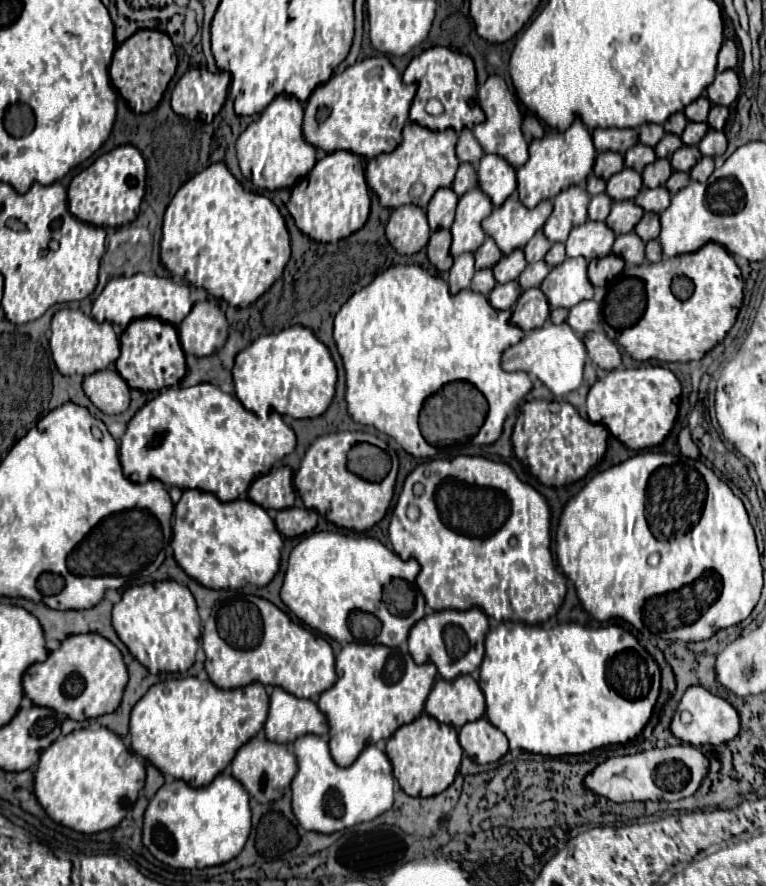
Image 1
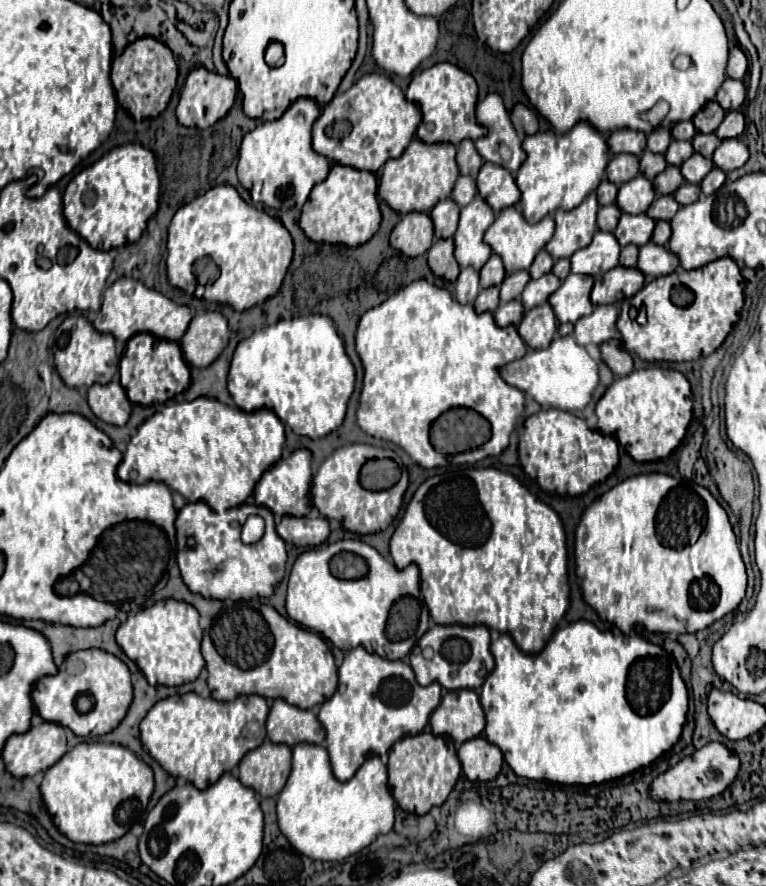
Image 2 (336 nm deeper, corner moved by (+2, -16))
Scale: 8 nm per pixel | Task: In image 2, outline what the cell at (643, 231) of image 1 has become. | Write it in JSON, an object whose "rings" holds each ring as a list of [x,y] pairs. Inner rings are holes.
{"rings":[[[658,220],[656,228],[654,228],[654,234],[652,234],[652,242],[658,244],[658,246],[666,246],[668,238],[670,238],[670,222]]]}

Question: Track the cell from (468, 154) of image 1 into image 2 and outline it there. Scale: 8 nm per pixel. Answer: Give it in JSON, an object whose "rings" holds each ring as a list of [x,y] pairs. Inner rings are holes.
{"rings":[[[464,140],[464,142],[458,146],[456,162],[458,162],[460,174],[468,174],[468,176],[472,176],[472,178],[478,176],[478,170],[480,170],[480,166],[482,166],[482,158],[480,158],[478,150],[474,148],[474,142],[472,142],[472,140]]]}

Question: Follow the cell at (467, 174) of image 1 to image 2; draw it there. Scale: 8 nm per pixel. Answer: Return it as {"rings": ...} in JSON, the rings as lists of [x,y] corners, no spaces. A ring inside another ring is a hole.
{"rings":[[[460,176],[456,180],[456,186],[452,190],[452,200],[458,204],[458,206],[466,206],[470,204],[470,200],[478,194],[478,188],[476,188],[476,180],[470,178],[470,176]]]}

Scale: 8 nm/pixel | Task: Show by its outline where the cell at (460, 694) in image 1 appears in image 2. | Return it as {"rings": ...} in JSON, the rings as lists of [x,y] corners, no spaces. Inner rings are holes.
{"rings":[[[474,690],[448,692],[430,716],[432,734],[450,736],[458,744],[480,736],[484,724],[484,710]]]}

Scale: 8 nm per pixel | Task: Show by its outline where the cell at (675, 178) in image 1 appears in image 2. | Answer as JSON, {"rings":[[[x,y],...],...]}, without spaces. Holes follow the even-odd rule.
{"rings":[[[684,182],[676,192],[674,192],[674,200],[678,200],[678,204],[692,204],[694,200],[698,200],[700,196],[700,186],[696,184],[688,184]]]}

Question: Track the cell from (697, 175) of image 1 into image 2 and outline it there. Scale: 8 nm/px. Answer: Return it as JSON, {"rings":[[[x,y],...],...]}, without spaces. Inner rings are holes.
{"rings":[[[712,168],[710,172],[708,172],[708,176],[700,182],[700,190],[702,190],[702,194],[712,194],[712,192],[716,192],[722,184],[724,184],[724,178],[726,178],[726,174],[720,170],[720,168]]]}

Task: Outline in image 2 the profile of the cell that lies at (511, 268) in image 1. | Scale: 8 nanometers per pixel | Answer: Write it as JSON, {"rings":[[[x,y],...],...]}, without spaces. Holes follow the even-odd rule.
{"rings":[[[518,270],[514,274],[508,274],[500,286],[500,302],[510,302],[514,298],[520,298],[528,280],[530,280],[528,270]]]}

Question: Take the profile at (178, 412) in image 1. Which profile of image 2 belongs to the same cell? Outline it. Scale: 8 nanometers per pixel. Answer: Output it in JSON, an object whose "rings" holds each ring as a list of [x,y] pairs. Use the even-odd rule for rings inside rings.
{"rings":[[[196,398],[192,402],[168,404],[154,416],[150,416],[132,436],[124,458],[118,466],[118,476],[130,482],[130,472],[136,472],[134,482],[144,484],[148,480],[164,482],[174,492],[182,494],[188,502],[206,502],[214,512],[240,506],[254,490],[260,476],[272,468],[284,450],[284,424],[272,410],[242,412],[240,408],[226,406],[214,398]]]}

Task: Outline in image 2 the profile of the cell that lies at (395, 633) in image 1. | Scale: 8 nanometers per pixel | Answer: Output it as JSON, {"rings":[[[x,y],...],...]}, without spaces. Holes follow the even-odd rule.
{"rings":[[[340,540],[302,552],[296,558],[288,580],[286,612],[294,622],[322,634],[340,650],[352,650],[362,646],[368,652],[378,652],[386,660],[402,660],[408,656],[420,634],[404,642],[392,642],[390,648],[390,642],[384,636],[384,628],[388,610],[400,596],[420,598],[420,572],[414,564],[398,570],[392,562],[384,560],[372,546],[360,540]],[[342,550],[362,556],[368,564],[368,574],[358,580],[336,580],[328,570],[328,562],[334,554]]]}

